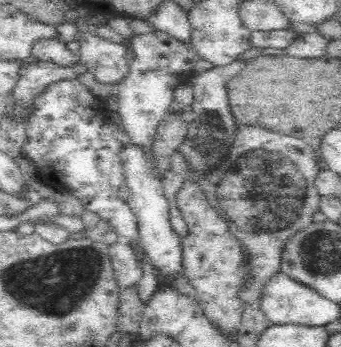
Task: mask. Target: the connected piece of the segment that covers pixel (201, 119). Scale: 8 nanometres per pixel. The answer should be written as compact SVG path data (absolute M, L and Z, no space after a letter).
M233 60L225 65L216 65L201 73L193 72L186 82L193 89L193 103L191 105L194 120L188 125L187 137L182 143L180 151L195 165L195 172L218 163L227 153L233 141L234 125L236 123L228 106L227 89L225 85L229 77L237 75L245 61Z

